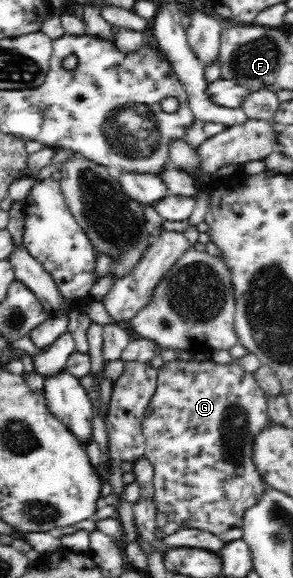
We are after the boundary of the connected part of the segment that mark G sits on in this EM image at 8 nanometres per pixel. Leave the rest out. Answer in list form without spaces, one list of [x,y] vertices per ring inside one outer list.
[[[208,357],[203,362],[192,359],[166,362],[158,369],[157,390],[143,421],[145,457],[154,467],[157,510],[180,529],[200,529],[215,534],[225,543],[243,538],[243,514],[266,490],[252,455],[254,438],[271,423],[267,396],[254,374],[246,372],[239,361],[217,364]]]

